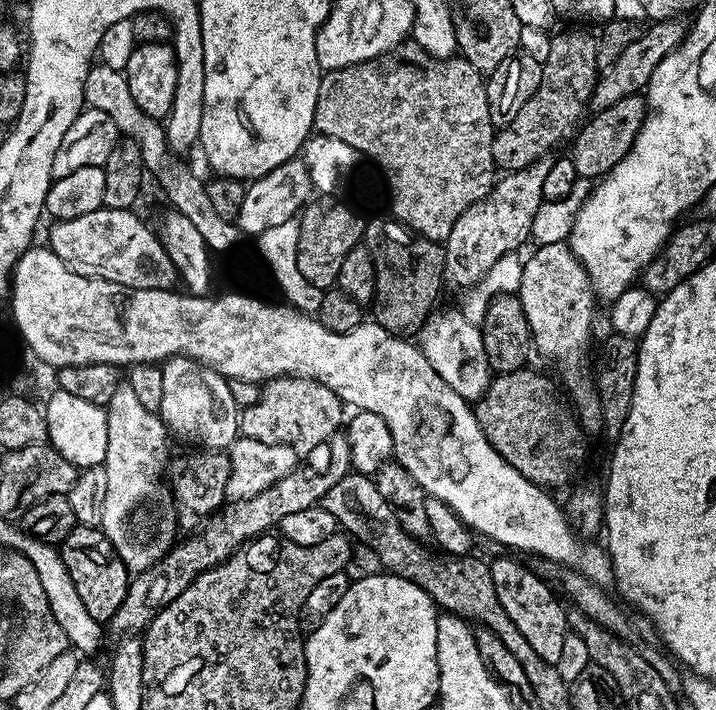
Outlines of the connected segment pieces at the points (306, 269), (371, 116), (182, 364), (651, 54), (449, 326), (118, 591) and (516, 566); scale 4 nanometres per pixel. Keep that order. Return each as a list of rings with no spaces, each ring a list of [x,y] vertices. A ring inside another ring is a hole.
[[[316,198],[304,205],[298,217],[298,270],[302,270],[306,282],[325,290],[336,284],[342,258],[346,258],[346,254],[364,239],[365,217],[360,217],[348,204],[351,203],[340,198]]]
[[[405,42],[386,54],[375,56],[372,60],[325,71],[321,75],[318,86],[318,102],[314,110],[314,118],[316,119],[314,128],[319,135],[338,138],[338,142],[346,142],[346,146],[354,146],[354,150],[358,150],[361,156],[367,158],[371,163],[373,160],[384,171],[384,176],[388,179],[388,188],[392,191],[391,215],[404,227],[414,229],[417,235],[425,236],[428,240],[437,242],[447,240],[450,230],[454,230],[458,218],[462,218],[462,214],[466,214],[466,210],[470,210],[470,206],[474,206],[479,200],[486,198],[486,194],[490,194],[490,190],[496,185],[498,169],[492,153],[492,143],[496,132],[490,122],[488,85],[482,73],[474,66],[470,66],[470,62],[463,58],[438,60],[435,56],[430,56],[427,52],[422,51],[415,42]],[[416,220],[428,220],[428,228],[424,224],[417,226]]]
[[[174,356],[162,364],[160,421],[173,437],[181,436],[204,450],[224,450],[238,435],[238,406],[225,377],[189,356]]]
[[[673,18],[670,20],[657,20],[651,26],[645,27],[641,31],[638,42],[630,42],[618,58],[609,68],[603,69],[596,77],[596,85],[592,87],[592,97],[590,104],[596,112],[606,110],[606,106],[614,106],[614,102],[621,98],[630,98],[631,96],[643,93],[650,82],[650,74],[654,74],[654,66],[666,58],[666,54],[673,52],[684,40],[688,34],[689,25],[683,24],[684,20]]]
[[[448,308],[445,312],[433,311],[418,333],[419,347],[424,350],[424,357],[434,366],[438,378],[454,390],[462,399],[475,402],[483,396],[488,388],[490,369],[486,358],[484,333],[481,325],[470,322],[463,311]]]
[[[76,526],[59,545],[58,551],[78,590],[78,598],[82,598],[82,606],[90,610],[90,618],[101,622],[111,621],[118,606],[126,598],[130,573],[117,558],[116,551],[112,549],[103,532],[99,527]]]
[[[500,556],[491,561],[492,577],[494,578],[494,590],[498,590],[498,602],[510,614],[510,622],[518,626],[518,631],[530,642],[538,658],[556,665],[561,657],[562,642],[565,641],[568,632],[568,612],[560,605],[561,597],[548,589],[546,581],[535,576],[524,564],[511,560],[508,556]]]

